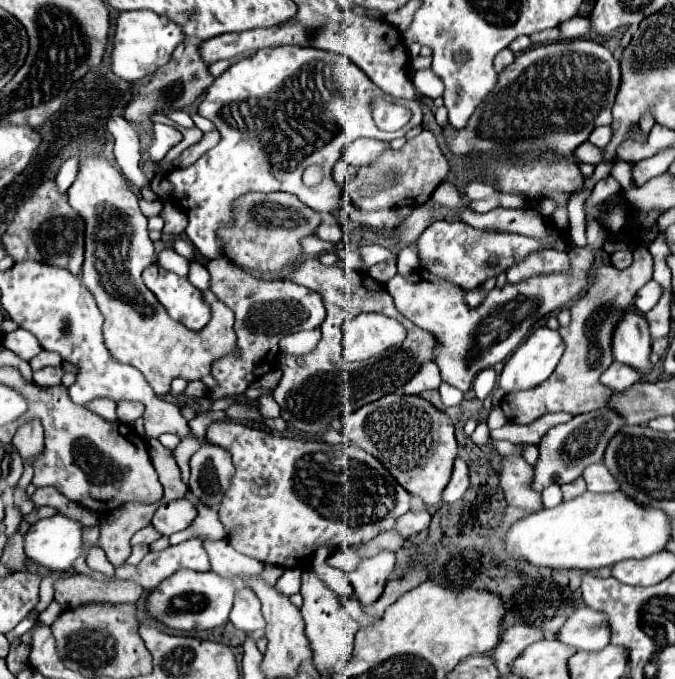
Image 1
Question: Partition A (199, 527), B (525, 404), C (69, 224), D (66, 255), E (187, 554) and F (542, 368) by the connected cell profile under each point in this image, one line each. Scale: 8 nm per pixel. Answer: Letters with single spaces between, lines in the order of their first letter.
A
B
C D
E
F

